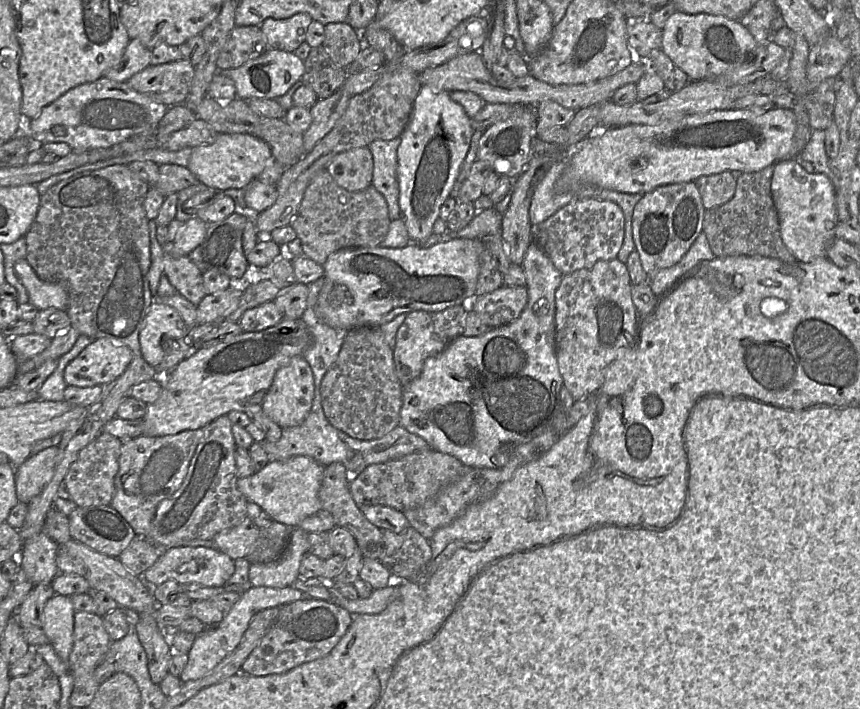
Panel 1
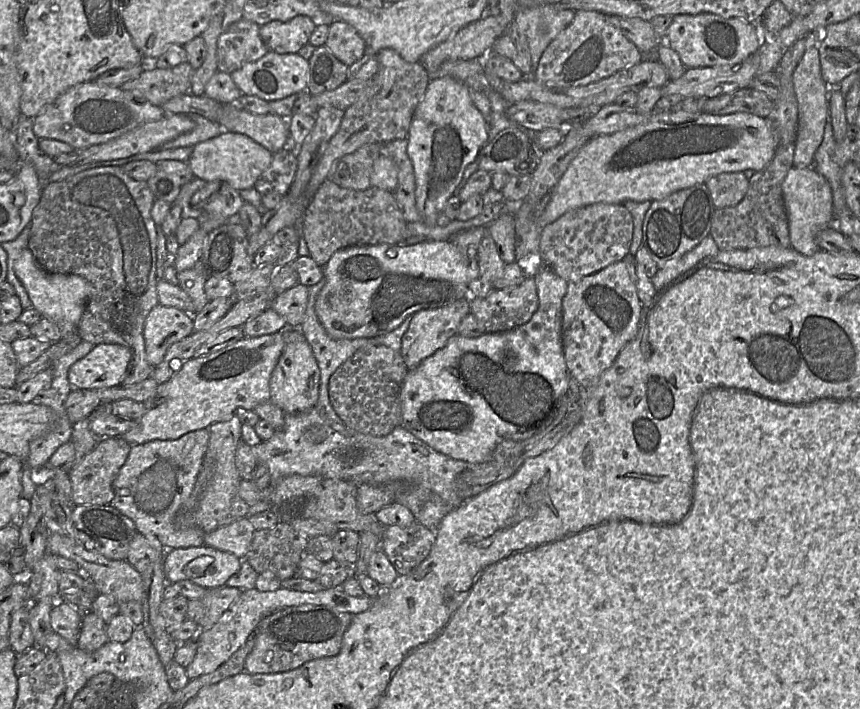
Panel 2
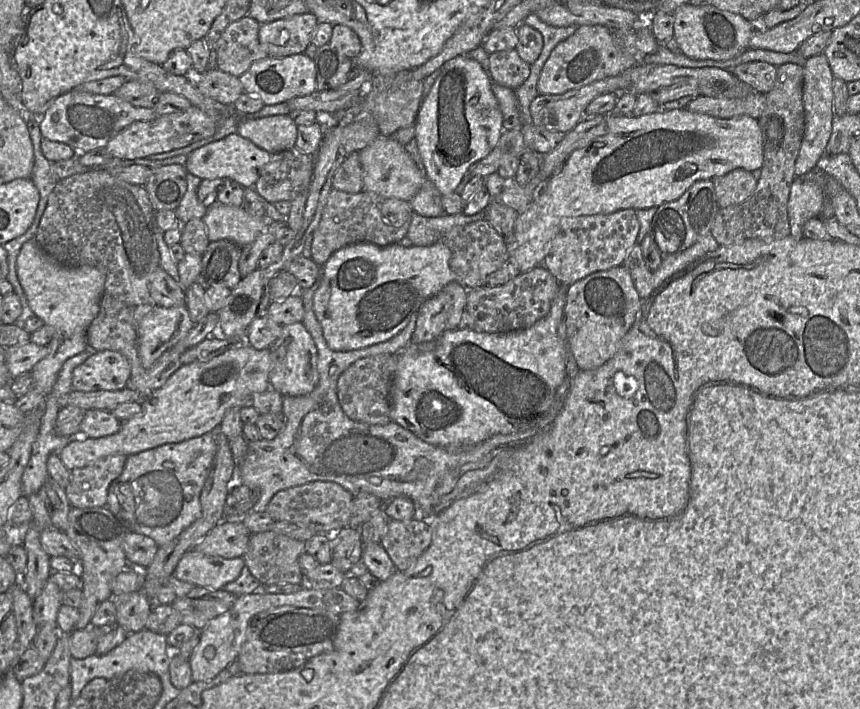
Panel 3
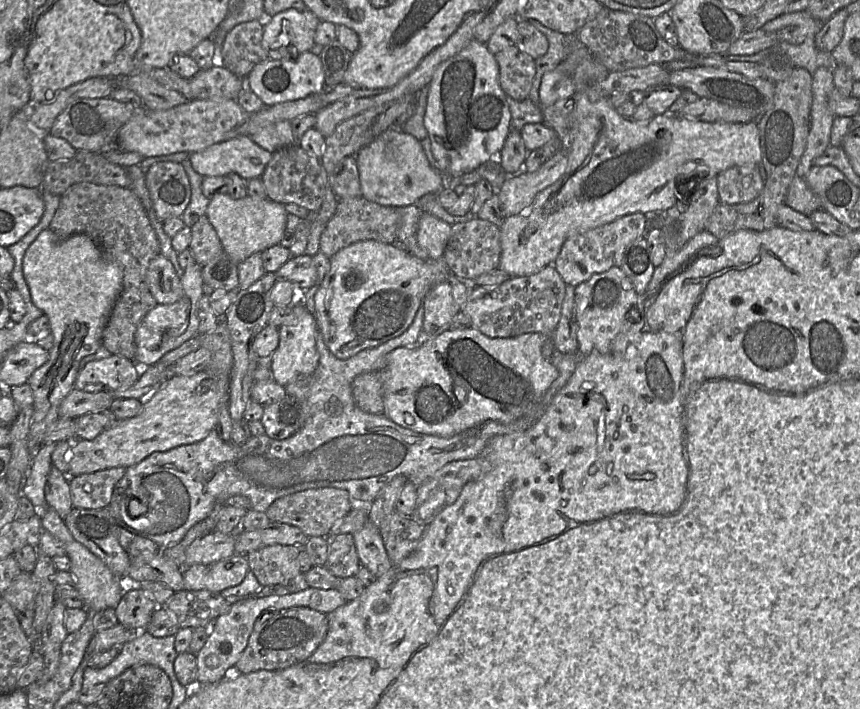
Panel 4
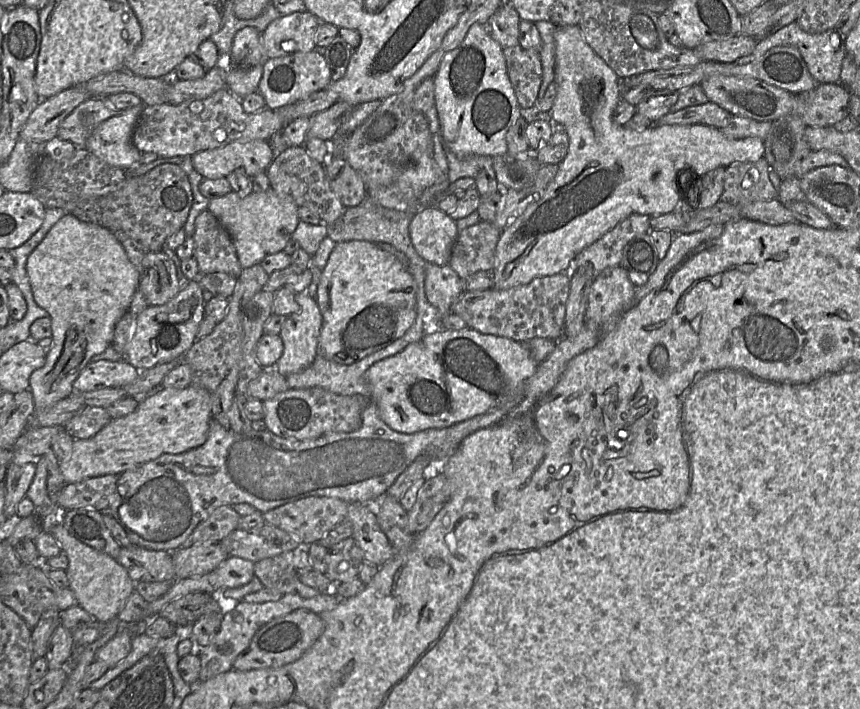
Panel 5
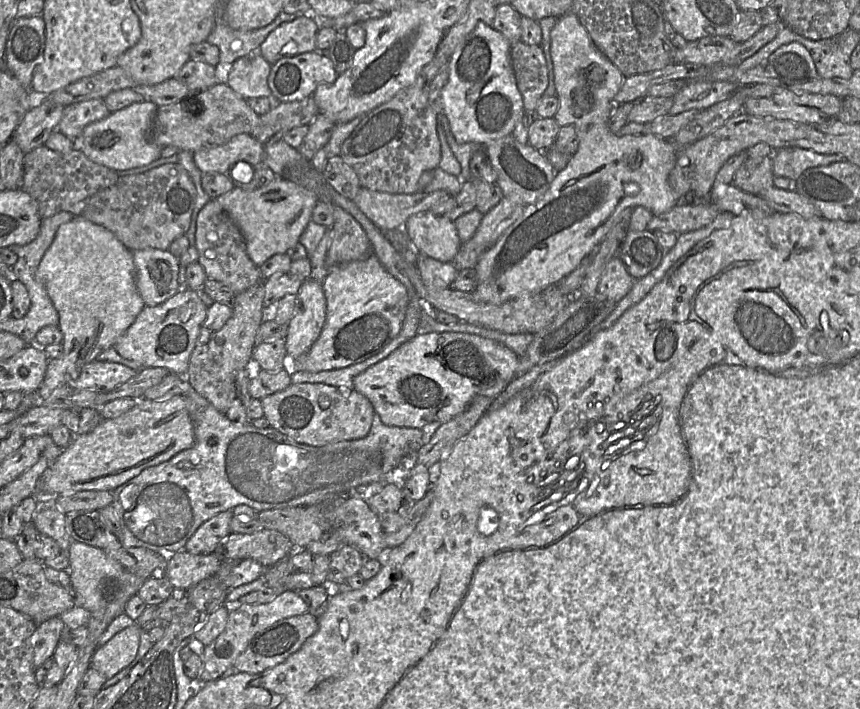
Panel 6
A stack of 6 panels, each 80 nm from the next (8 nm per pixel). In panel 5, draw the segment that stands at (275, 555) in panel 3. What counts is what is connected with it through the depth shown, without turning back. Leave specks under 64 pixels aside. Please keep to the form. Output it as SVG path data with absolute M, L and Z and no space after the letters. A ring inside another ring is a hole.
M287 551L254 563L254 574L264 587L277 590L281 594L314 597L320 591L301 582L299 572L293 564L294 553L295 551Z

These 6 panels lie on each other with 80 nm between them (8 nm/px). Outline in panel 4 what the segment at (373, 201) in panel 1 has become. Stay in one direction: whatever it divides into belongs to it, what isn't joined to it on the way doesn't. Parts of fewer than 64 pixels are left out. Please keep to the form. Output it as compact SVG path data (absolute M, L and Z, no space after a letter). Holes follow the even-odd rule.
M363 196L339 199L334 215L321 234L319 250L331 258L342 248L358 241L375 240L392 244L397 239L400 226L401 216L395 207L383 206Z

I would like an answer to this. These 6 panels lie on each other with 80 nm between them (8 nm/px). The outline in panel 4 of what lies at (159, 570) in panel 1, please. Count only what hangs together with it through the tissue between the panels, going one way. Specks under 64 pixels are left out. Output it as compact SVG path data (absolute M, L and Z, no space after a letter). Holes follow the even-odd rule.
M238 554L209 565L184 566L184 590L221 593L224 589L239 585L248 571L250 569L246 556Z

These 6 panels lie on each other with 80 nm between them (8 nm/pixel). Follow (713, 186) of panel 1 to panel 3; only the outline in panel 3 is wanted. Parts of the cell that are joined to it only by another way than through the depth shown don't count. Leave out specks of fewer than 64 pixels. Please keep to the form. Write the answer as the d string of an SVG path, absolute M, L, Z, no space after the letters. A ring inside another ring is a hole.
M737 168L711 180L714 184L717 203L720 208L725 208L749 199L757 187L758 179L752 172Z

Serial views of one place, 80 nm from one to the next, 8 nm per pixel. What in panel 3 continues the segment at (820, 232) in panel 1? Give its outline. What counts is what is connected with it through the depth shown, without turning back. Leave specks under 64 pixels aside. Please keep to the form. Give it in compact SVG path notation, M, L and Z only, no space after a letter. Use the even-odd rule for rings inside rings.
M796 177L791 185L788 200L788 218L790 225L790 235L799 240L804 238L803 225L810 218L818 217L823 208L825 193L816 183L808 181L805 178Z

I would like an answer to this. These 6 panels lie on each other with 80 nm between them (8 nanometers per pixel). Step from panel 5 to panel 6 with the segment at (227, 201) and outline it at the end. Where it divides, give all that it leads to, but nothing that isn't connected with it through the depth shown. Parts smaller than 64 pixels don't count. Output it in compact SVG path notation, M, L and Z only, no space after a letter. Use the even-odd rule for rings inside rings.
M277 176L268 185L253 191L234 187L216 200L241 231L247 254L259 267L273 255L286 253L299 242L319 202L313 191Z

